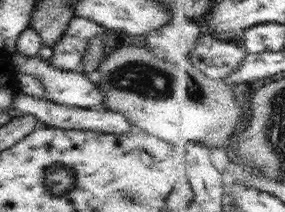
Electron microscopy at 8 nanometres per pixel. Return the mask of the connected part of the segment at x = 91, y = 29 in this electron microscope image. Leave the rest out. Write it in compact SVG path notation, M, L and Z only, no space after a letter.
M74 16L64 36L53 46L54 55L50 59L50 65L62 71L78 70L82 65L88 40L104 31L105 26L99 23L88 18Z

